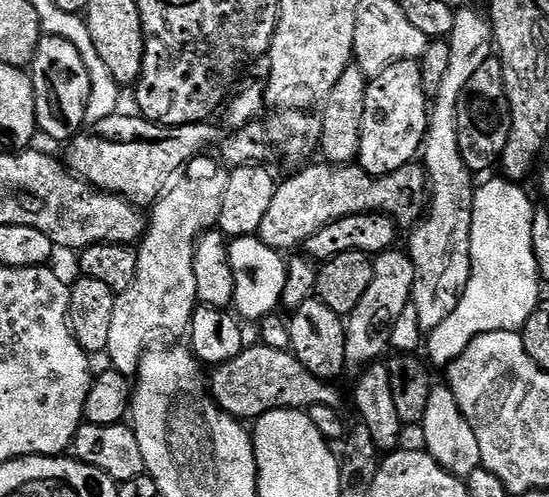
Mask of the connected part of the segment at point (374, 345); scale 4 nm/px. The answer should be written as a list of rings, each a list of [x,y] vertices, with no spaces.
[[[392,247],[374,258],[373,283],[361,295],[361,303],[346,318],[347,326],[347,363],[348,366],[366,367],[378,362],[383,352],[391,349],[393,326],[405,307],[411,304],[411,292],[415,282],[415,272],[410,256]]]

